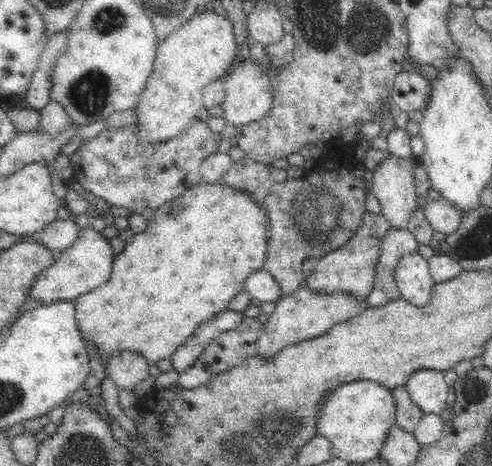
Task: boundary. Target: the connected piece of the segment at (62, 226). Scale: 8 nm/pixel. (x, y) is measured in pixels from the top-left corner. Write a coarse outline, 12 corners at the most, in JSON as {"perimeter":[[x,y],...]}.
{"perimeter":[[71,217],[56,219],[38,232],[16,237],[43,244],[59,255],[80,227]]}

